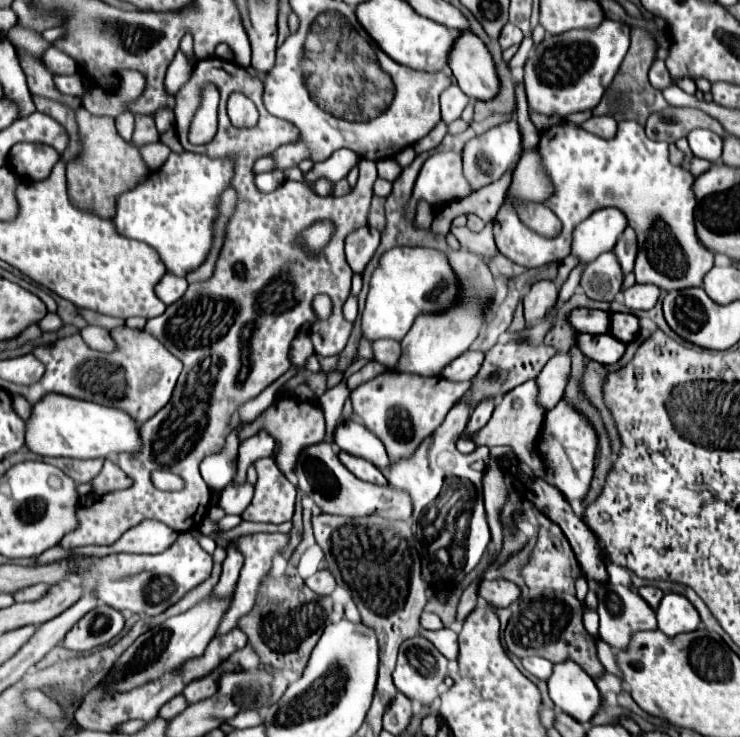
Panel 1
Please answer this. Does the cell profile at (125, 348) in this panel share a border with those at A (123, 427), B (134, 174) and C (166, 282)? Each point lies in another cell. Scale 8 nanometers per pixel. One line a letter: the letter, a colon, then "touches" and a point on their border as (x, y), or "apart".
A: touches (91, 401)
B: apart
C: apart

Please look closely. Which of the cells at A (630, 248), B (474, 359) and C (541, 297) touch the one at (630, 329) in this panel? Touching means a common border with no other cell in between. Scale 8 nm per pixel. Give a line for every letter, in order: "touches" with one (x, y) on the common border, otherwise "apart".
A: apart
B: apart
C: apart

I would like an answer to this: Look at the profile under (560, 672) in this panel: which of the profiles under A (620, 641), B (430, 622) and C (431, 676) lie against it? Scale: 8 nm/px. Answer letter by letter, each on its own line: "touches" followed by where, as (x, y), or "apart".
A: apart
B: apart
C: apart

